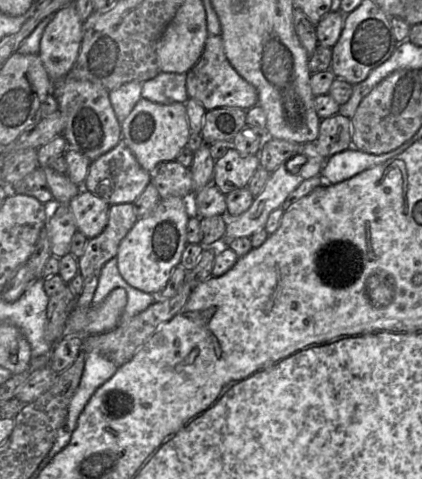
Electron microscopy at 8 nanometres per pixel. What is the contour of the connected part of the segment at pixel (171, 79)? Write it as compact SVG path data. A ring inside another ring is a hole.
M160 72L153 79L142 83L141 97L151 102L168 105L186 103L186 74Z

